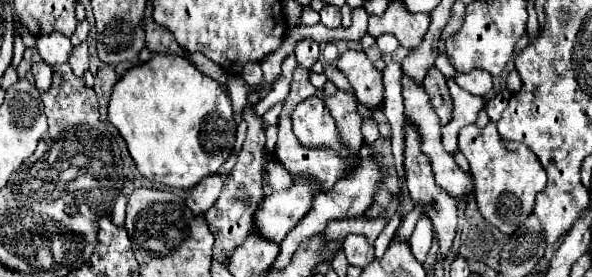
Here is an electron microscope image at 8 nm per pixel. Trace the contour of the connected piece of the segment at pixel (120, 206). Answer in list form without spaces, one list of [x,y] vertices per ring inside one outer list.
[[[121,193],[119,199],[117,199],[117,203],[115,203],[115,209],[113,209],[113,223],[115,223],[115,225],[123,225],[125,205],[127,205],[127,195]]]

